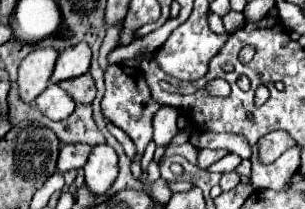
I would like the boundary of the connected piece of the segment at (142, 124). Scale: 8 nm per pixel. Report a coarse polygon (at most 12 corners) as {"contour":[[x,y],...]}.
{"contour":[[124,63],[104,73],[104,117],[134,145],[132,175],[152,141],[152,101],[140,69]]}

